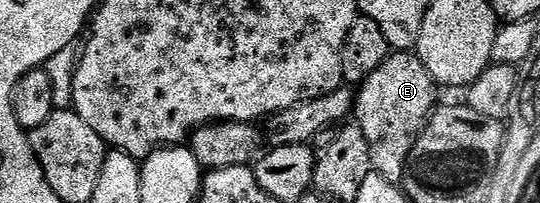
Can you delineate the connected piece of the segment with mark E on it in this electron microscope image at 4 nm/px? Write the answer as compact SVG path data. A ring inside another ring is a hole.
M411 50L392 51L391 56L385 58L385 62L381 62L381 66L377 66L377 70L373 70L373 74L369 74L369 78L365 78L363 84L358 85L355 92L353 120L365 134L365 142L369 142L373 171L391 184L399 184L407 173L407 160L411 157L413 146L437 107L435 91L437 91L436 82L429 74L429 70L425 70L425 62L421 62L418 54Z

